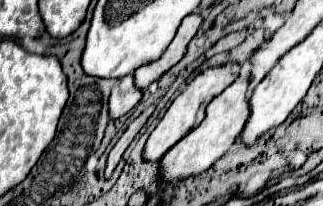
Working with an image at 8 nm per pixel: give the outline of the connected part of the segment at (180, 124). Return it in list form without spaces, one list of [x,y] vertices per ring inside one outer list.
[[[228,62],[222,66],[214,66],[214,68],[206,68],[204,72],[200,72],[188,86],[184,92],[180,92],[176,96],[176,100],[168,106],[166,114],[162,116],[162,120],[158,122],[158,126],[154,128],[154,132],[150,134],[146,146],[144,146],[144,158],[146,160],[160,160],[164,152],[168,152],[172,148],[172,144],[176,144],[178,140],[182,140],[194,126],[198,126],[204,120],[204,108],[206,104],[218,96],[224,88],[228,88],[234,78],[238,78],[240,74],[240,66],[236,62]]]

